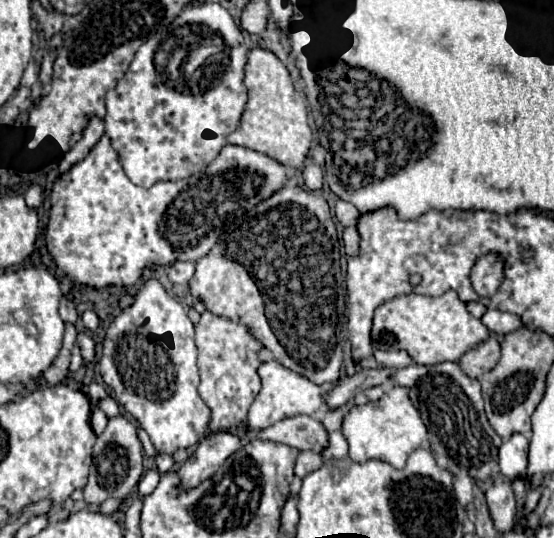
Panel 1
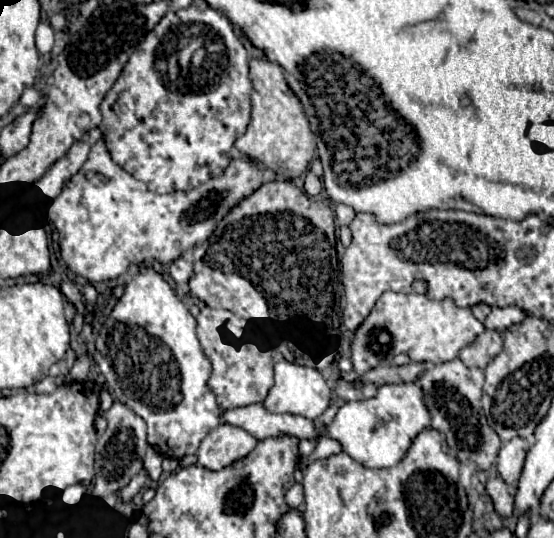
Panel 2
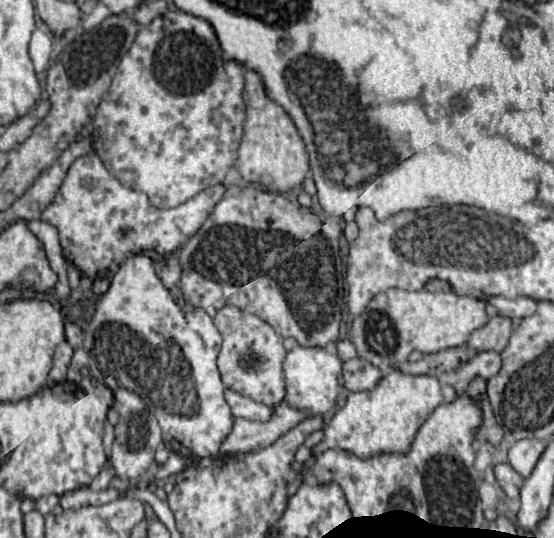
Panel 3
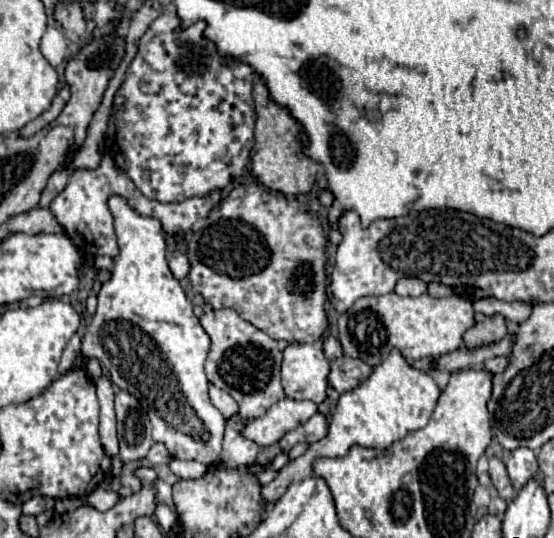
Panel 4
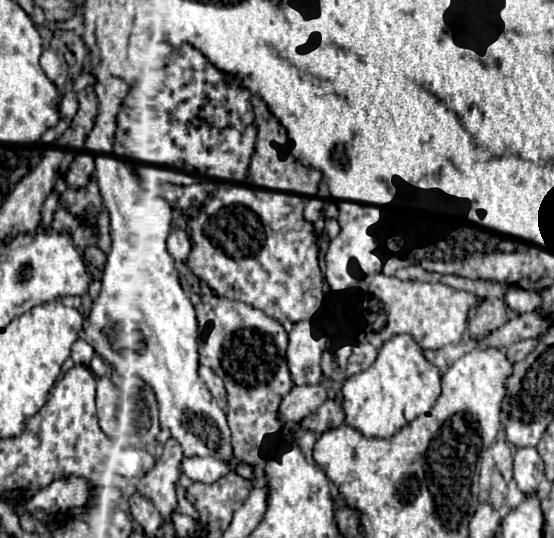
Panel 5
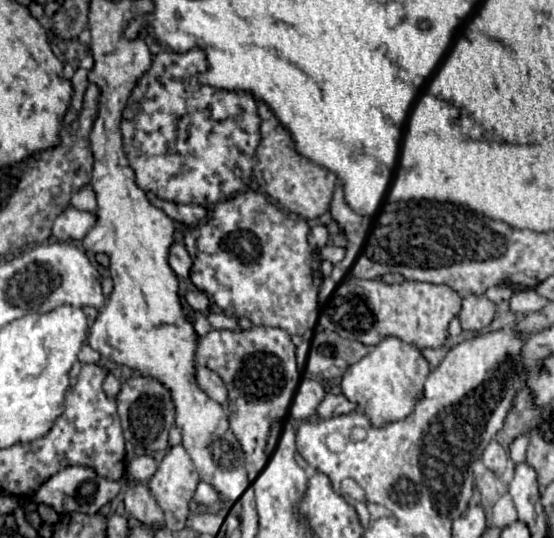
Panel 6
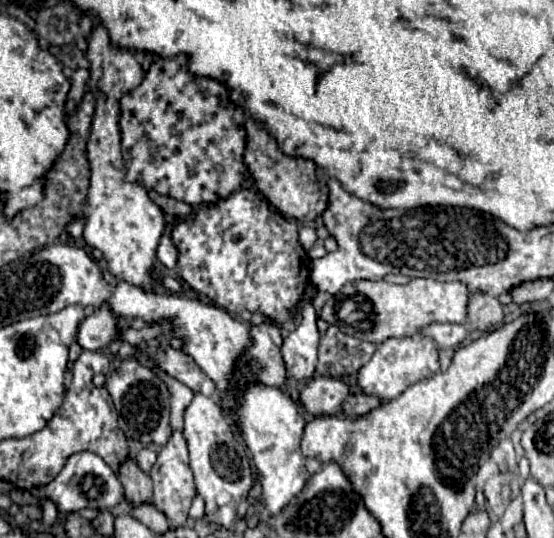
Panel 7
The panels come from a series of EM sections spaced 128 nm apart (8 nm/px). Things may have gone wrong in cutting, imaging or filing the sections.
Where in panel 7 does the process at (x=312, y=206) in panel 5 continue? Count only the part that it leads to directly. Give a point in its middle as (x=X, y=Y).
(x=308, y=235)

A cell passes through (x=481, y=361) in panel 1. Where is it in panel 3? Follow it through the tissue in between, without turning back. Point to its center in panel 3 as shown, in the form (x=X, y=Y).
(x=495, y=336)

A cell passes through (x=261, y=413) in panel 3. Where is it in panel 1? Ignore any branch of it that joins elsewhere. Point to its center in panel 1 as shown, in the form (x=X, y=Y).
(x=306, y=434)

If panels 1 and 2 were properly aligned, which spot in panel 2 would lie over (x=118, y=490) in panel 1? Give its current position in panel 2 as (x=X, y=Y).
(x=118, y=490)

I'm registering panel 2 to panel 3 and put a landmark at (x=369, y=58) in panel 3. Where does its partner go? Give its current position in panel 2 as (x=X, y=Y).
(x=378, y=52)

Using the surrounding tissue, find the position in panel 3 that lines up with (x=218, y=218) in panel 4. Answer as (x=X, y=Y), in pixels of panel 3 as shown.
(x=209, y=224)

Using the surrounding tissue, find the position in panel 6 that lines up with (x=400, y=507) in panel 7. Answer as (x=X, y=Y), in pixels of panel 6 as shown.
(x=389, y=501)

